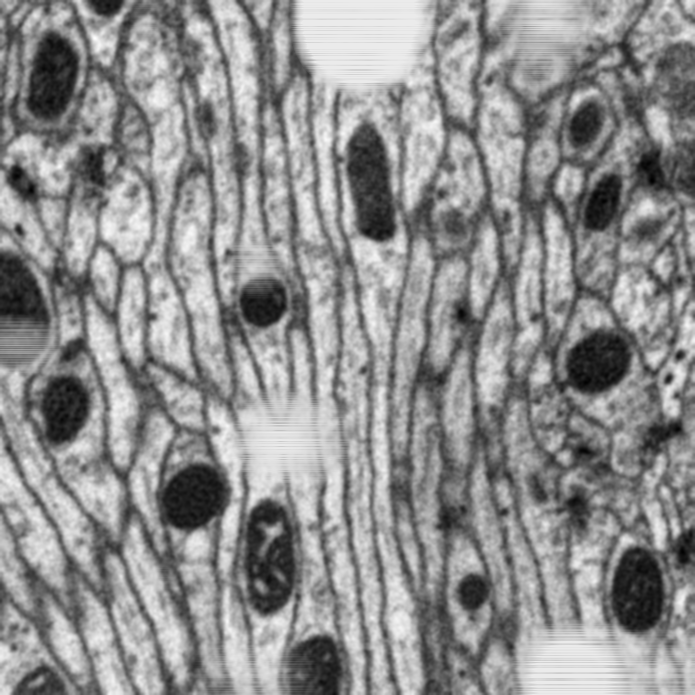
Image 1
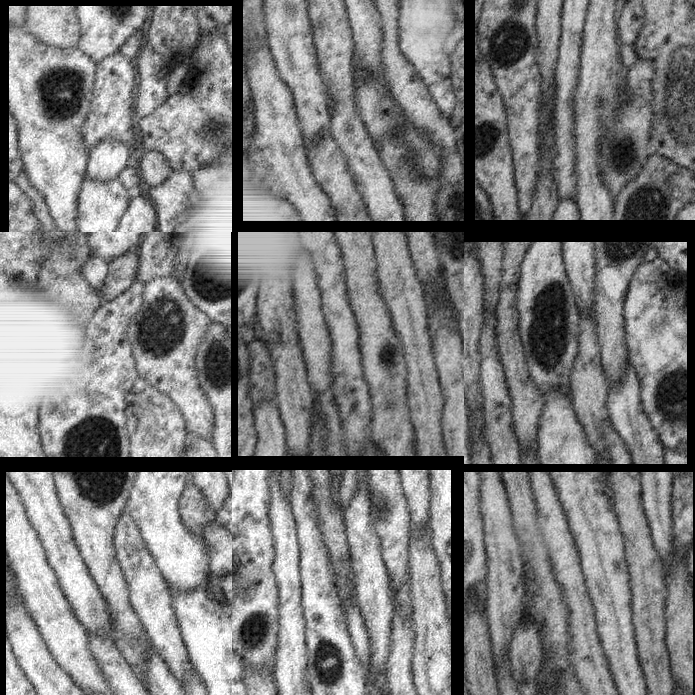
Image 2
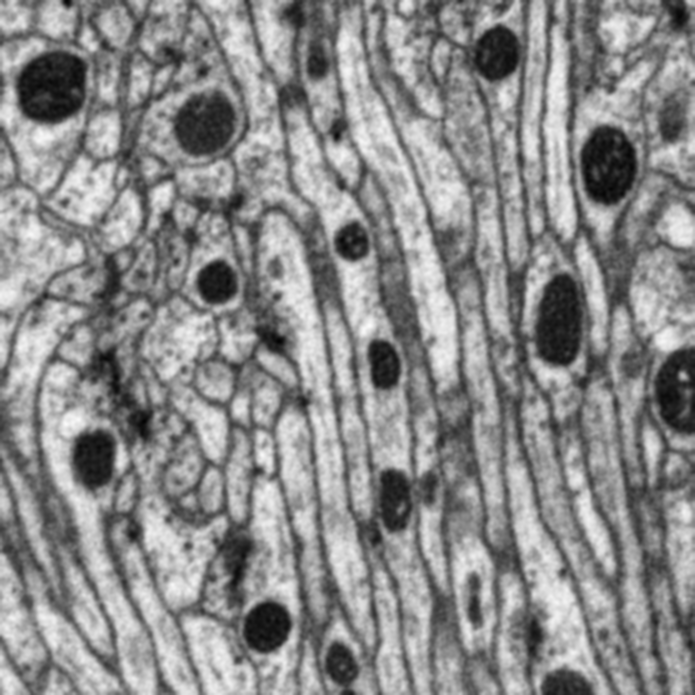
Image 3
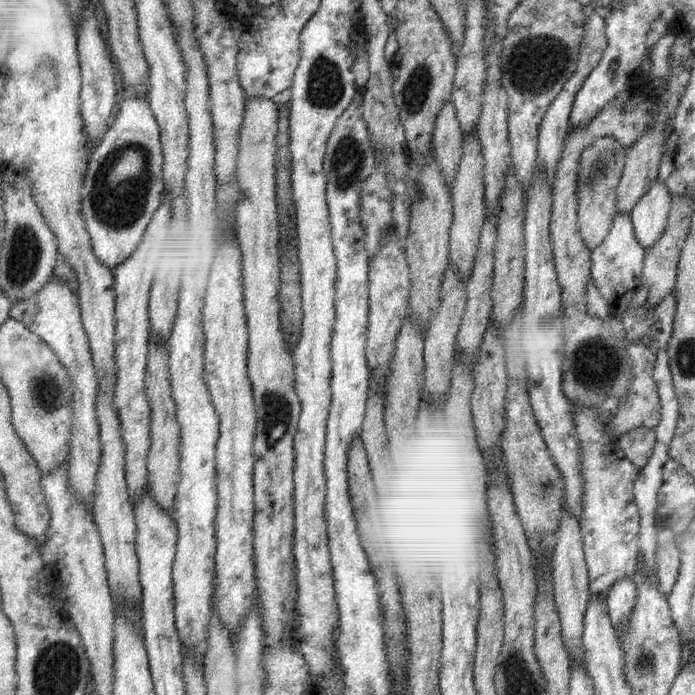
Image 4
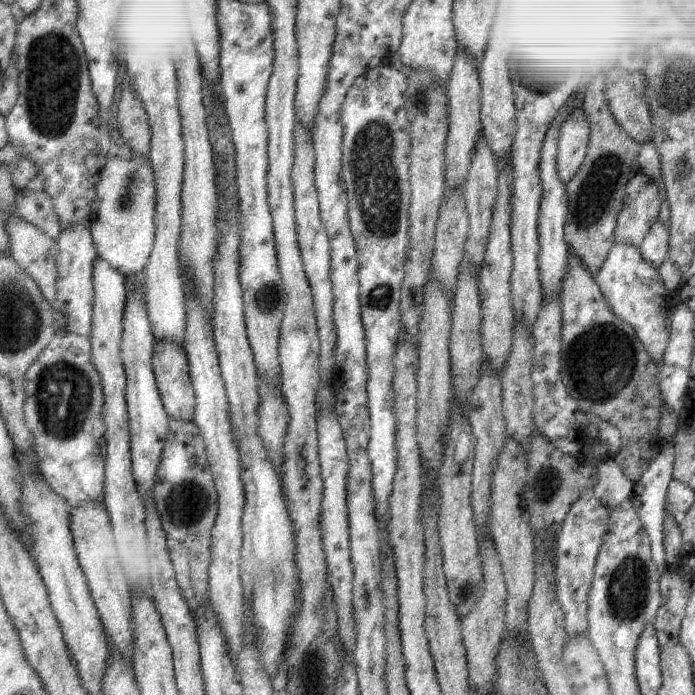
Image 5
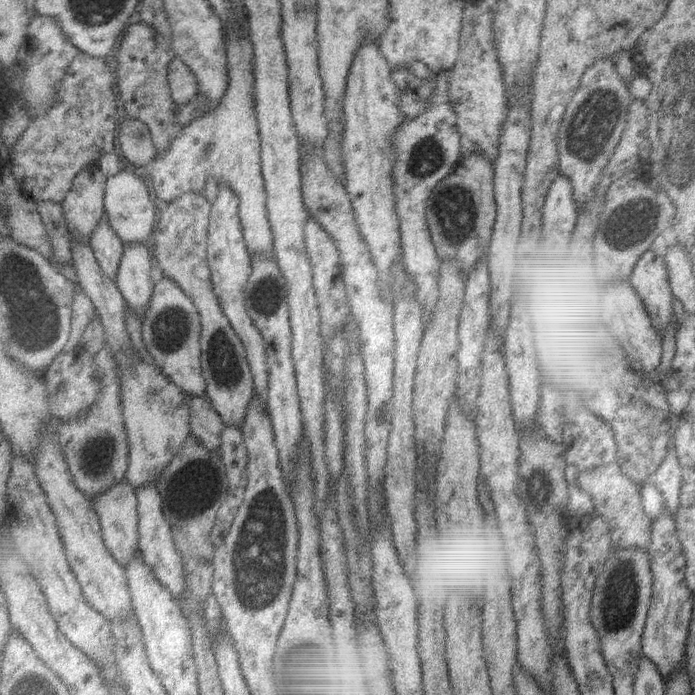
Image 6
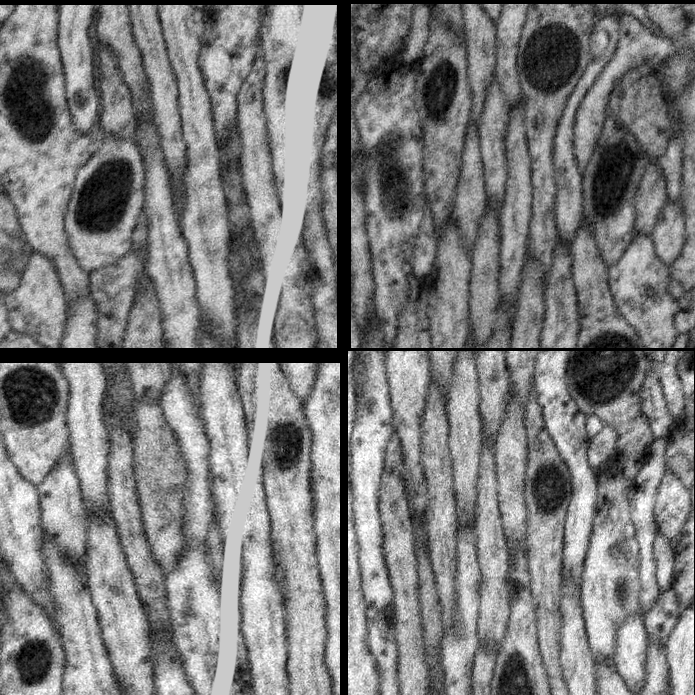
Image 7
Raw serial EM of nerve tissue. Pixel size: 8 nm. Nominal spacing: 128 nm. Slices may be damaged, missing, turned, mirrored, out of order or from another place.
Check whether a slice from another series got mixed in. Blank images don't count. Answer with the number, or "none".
none

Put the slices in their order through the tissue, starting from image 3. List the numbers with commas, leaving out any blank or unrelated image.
3, 2, 6, 1, 5, 7, 4

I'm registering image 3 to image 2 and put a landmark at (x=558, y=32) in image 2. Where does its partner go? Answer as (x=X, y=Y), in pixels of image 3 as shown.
(x=547, y=44)

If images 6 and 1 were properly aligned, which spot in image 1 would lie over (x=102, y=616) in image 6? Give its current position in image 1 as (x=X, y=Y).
(x=111, y=616)

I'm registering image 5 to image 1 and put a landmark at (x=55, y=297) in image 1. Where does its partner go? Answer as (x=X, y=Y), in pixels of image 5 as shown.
(x=52, y=294)

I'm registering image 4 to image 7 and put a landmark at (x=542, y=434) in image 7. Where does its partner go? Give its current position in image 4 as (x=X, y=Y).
(x=531, y=434)

